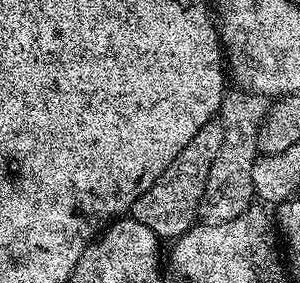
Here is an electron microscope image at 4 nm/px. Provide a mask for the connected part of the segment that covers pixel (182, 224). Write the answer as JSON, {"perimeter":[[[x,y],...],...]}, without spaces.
{"perimeter":[[[212,120],[204,124],[197,136],[193,136],[193,140],[189,140],[189,144],[177,152],[177,160],[173,160],[173,164],[161,172],[153,188],[146,190],[135,202],[133,217],[145,224],[147,231],[154,237],[156,234],[159,238],[174,240],[196,225],[201,196],[205,192],[205,180],[209,180],[209,168],[213,168],[213,160],[217,160],[217,152],[221,152],[222,143],[222,121]]]}

